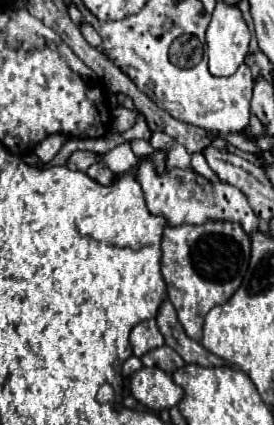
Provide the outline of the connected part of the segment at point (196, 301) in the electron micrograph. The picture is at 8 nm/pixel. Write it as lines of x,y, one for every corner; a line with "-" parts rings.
207,222
201,226
183,224
175,228
167,226
163,230
161,252
161,274
167,284
167,296
177,310
185,334
199,342
207,312
225,304
241,286
249,268
251,238
239,224
231,222

